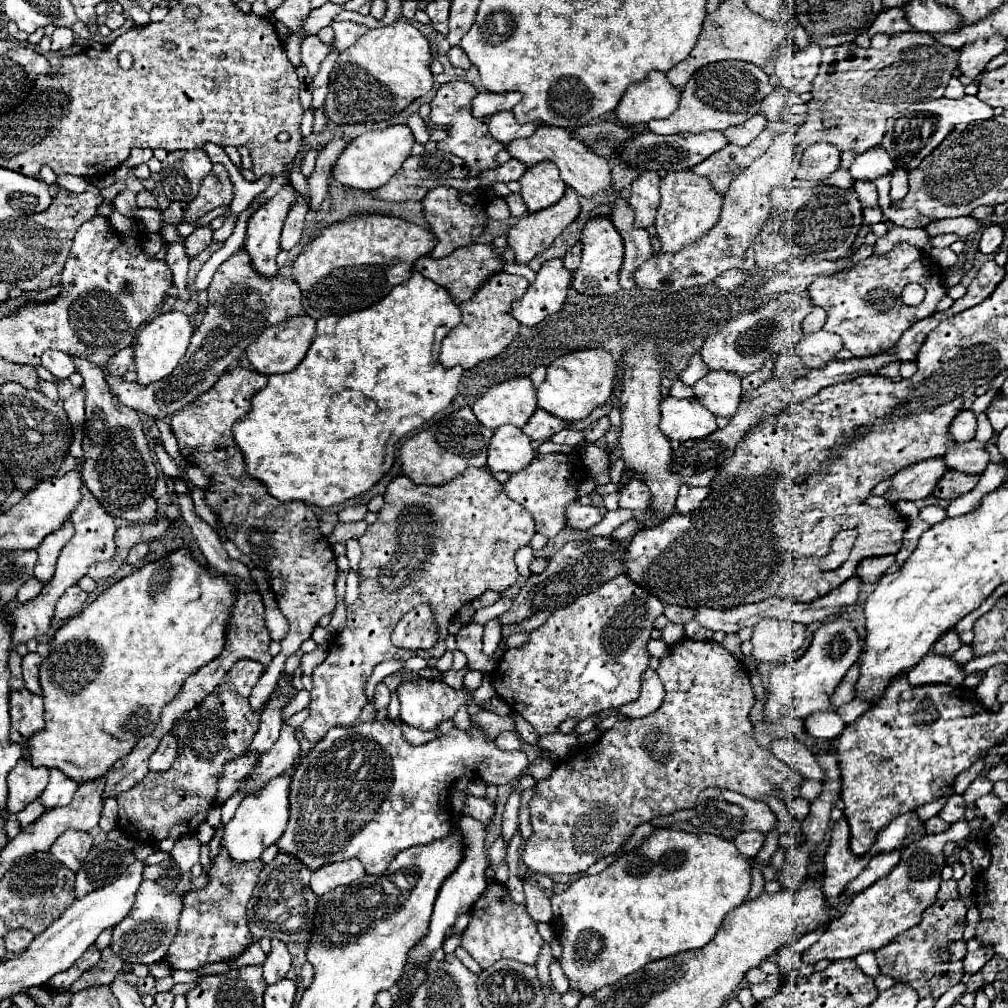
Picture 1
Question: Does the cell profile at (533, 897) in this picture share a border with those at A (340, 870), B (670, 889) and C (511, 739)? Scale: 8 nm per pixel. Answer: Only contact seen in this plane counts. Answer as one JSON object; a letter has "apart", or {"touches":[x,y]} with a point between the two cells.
{"A":"apart","B":{"touches":[551,910]},"C":"apart"}

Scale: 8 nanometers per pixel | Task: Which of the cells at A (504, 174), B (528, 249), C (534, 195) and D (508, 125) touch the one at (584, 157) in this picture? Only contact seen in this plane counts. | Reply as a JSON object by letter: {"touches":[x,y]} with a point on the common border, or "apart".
{"A":{"touches":[521,160]},"B":{"touches":[574,189]},"C":{"touches":[555,166]},"D":{"touches":[524,137]}}

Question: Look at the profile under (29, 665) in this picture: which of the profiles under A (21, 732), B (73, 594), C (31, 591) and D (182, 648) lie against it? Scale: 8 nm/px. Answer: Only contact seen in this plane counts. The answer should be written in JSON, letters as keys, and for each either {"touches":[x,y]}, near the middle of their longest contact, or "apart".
{"A":{"touches":[31,691]},"B":"apart","C":"apart","D":{"touches":[39,676]}}

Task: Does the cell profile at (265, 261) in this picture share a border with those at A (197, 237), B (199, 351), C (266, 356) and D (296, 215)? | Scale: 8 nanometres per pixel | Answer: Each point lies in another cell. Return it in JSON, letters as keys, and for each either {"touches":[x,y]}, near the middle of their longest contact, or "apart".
{"A":"apart","B":{"touches":[253,268]},"C":"apart","D":{"touches":[285,219]}}

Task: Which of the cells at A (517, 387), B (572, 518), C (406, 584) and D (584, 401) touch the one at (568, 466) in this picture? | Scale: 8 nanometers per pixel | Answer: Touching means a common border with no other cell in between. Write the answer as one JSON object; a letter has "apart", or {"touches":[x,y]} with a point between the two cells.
{"A":"apart","B":{"touches":[565,512]},"C":{"touches":[521,506]},"D":"apart"}

